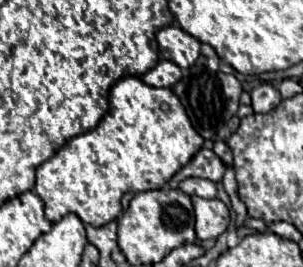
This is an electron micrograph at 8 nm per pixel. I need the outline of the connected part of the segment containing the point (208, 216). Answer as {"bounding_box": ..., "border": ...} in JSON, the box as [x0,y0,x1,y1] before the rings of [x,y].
{"bounding_box":[193,196,229,240],"border":[[[193,196],[193,206],[195,206],[195,232],[197,232],[197,240],[211,240],[211,238],[219,238],[227,226],[229,226],[229,208],[213,198],[213,200],[205,200],[199,196]]]}

